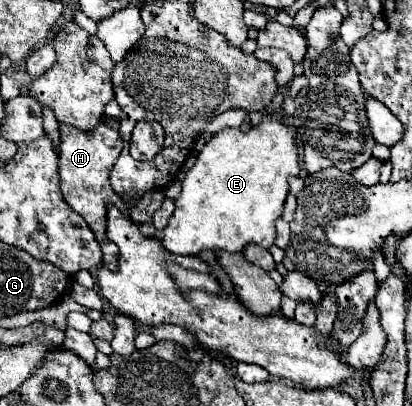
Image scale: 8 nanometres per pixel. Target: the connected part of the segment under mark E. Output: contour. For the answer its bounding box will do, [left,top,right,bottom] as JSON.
[161,115,301,255]

